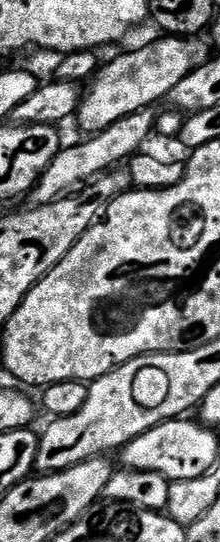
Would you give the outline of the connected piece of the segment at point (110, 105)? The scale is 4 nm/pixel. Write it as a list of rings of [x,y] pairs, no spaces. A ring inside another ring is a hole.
[[[160,36],[160,41],[151,41],[132,53],[123,53],[111,62],[104,64],[90,82],[91,90],[82,94],[77,122],[84,134],[94,135],[105,127],[117,123],[117,119],[140,113],[142,109],[151,109],[159,100],[170,98],[173,87],[185,79],[197,67],[195,53],[191,50],[190,40]]]

